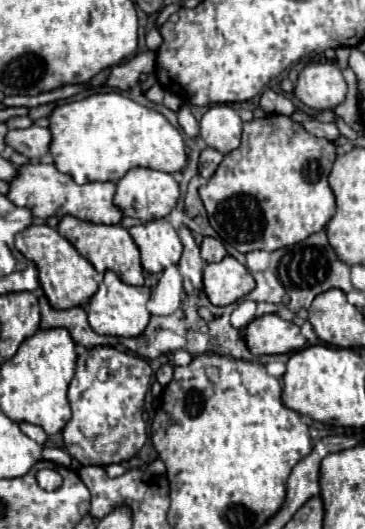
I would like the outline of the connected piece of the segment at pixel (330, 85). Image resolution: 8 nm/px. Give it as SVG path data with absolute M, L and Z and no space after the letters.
M335 62L311 64L299 72L293 94L303 106L321 112L335 108L345 100L347 82Z

